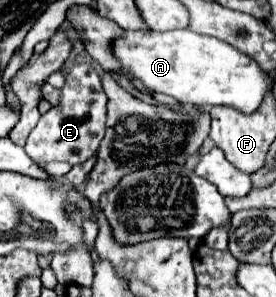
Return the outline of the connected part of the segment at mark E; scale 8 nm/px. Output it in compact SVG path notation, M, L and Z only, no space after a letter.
M89 63L73 65L67 71L59 103L41 115L37 127L31 131L25 151L39 165L49 161L67 161L71 165L85 163L99 149L105 135L105 109L107 97L101 87L101 77Z

